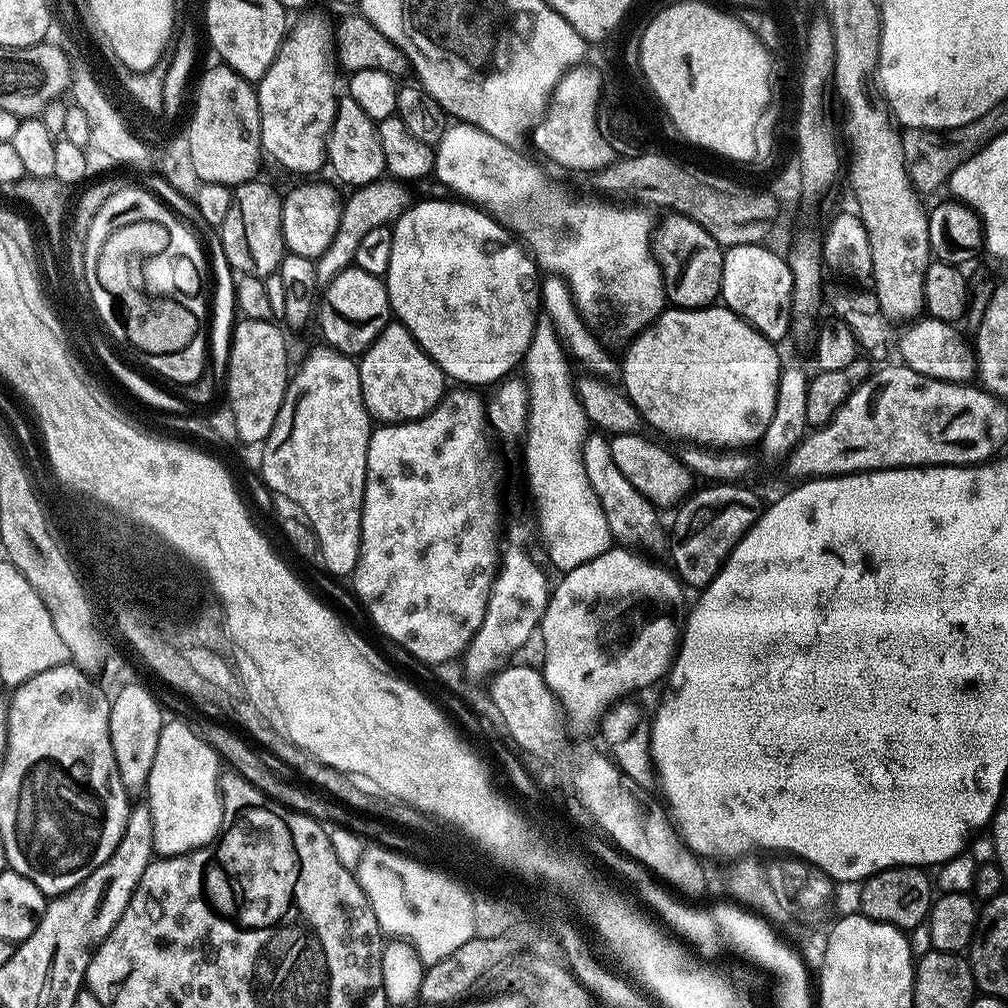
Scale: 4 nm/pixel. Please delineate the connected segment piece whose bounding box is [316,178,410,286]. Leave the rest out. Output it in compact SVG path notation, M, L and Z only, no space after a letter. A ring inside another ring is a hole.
M381 178L373 183L364 184L362 187L353 189L350 198L343 203L343 214L339 218L338 231L334 234L334 241L316 260L316 273L322 286L341 273L342 270L351 267L356 259L359 242L362 242L363 235L377 226L391 226L396 219L410 207L408 192L403 183L395 178Z

